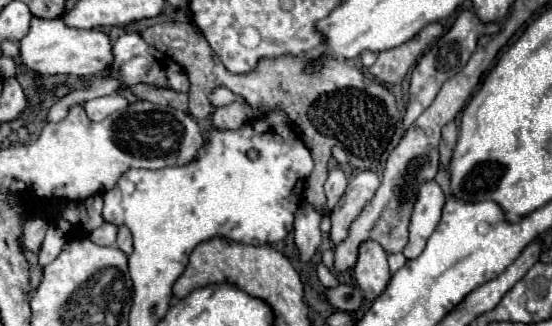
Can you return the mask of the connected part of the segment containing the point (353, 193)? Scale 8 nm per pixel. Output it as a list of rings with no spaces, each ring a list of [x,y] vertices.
[[[371,170],[359,172],[349,180],[347,192],[331,212],[331,240],[335,244],[347,238],[347,230],[351,222],[359,216],[365,204],[375,196],[377,188],[379,188],[379,176]]]

